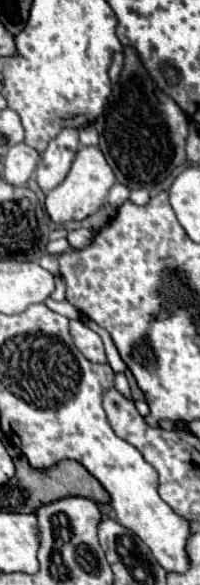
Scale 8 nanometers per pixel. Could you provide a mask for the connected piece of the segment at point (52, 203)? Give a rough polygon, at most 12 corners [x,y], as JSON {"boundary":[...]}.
{"boundary":[[80,148],[46,194],[56,224],[100,210],[116,178],[102,150]]}

